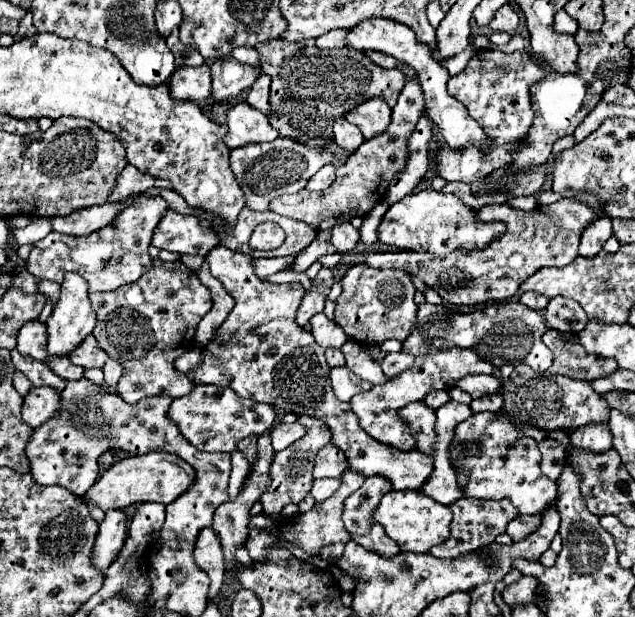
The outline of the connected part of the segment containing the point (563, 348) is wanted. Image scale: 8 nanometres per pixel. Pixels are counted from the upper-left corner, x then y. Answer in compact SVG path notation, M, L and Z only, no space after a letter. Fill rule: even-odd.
M549 329L543 335L543 341L553 349L555 355L553 365L547 373L565 375L573 379L583 379L587 373L587 381L591 381L607 377L617 369L617 363L613 359L597 359L595 355L585 353L585 349L579 345L577 335Z

